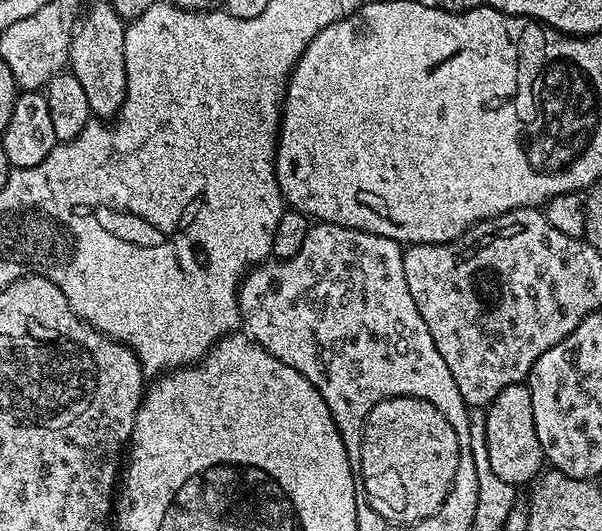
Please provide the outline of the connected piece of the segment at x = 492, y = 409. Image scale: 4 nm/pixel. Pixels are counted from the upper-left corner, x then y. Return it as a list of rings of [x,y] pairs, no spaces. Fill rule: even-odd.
[[[511,384],[503,388],[503,392],[499,392],[499,396],[495,396],[495,400],[489,403],[485,410],[485,419],[487,420],[487,456],[491,460],[491,469],[494,470],[495,476],[499,476],[499,480],[507,480],[507,484],[512,486],[528,487],[542,473],[545,462],[545,453],[541,451],[539,435],[535,433],[535,415],[531,408],[531,392],[528,385]]]

